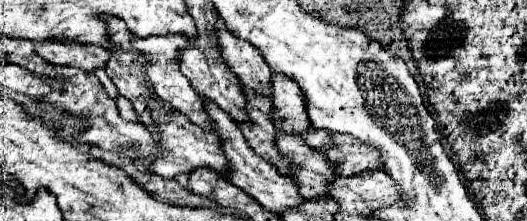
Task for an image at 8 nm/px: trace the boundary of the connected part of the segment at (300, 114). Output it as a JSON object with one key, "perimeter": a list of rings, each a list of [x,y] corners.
{"perimeter":[[[274,74],[272,98],[274,100],[270,115],[285,121],[281,128],[287,134],[302,135],[311,126],[304,106],[304,94],[300,94],[300,88],[294,82],[288,82],[288,78],[280,78],[280,74]]]}

